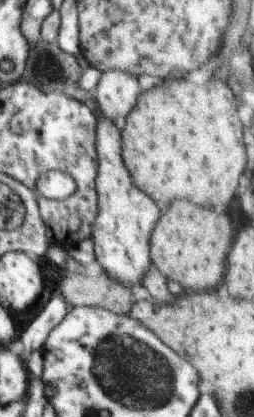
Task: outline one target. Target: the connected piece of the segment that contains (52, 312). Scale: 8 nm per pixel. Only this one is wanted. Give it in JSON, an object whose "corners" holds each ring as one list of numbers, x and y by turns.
{"corners":[[61,294,52,296,43,306,43,310,31,320,31,324,25,328,17,343,18,355,24,364,28,362,32,352,37,350,43,352,47,336,51,334,53,328,59,326,61,320,67,316,69,309]]}

